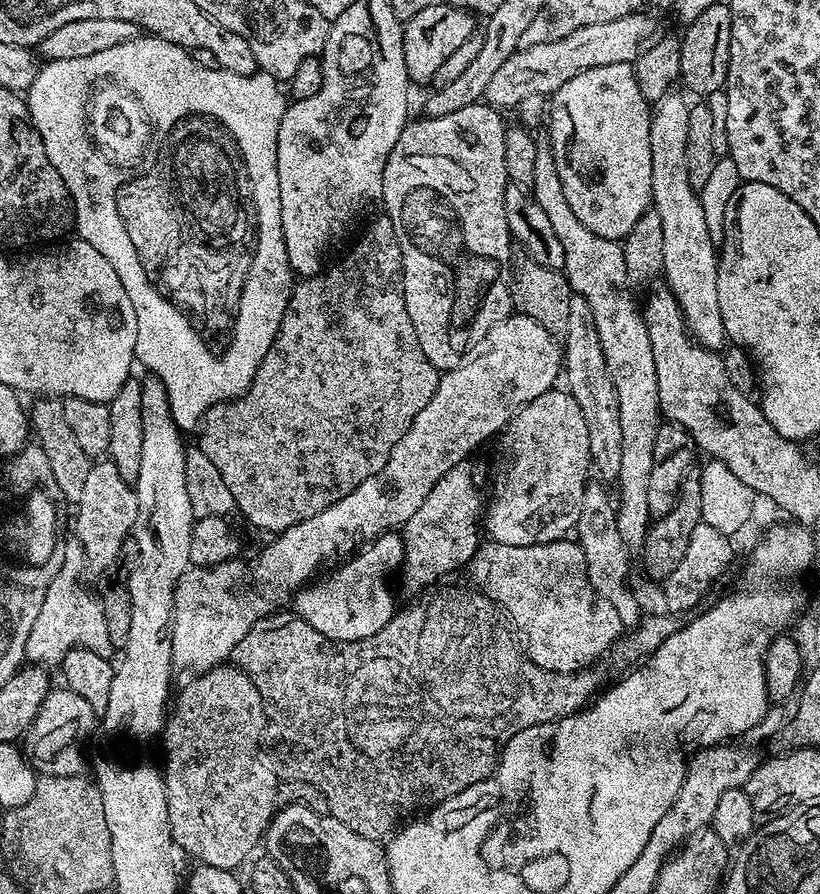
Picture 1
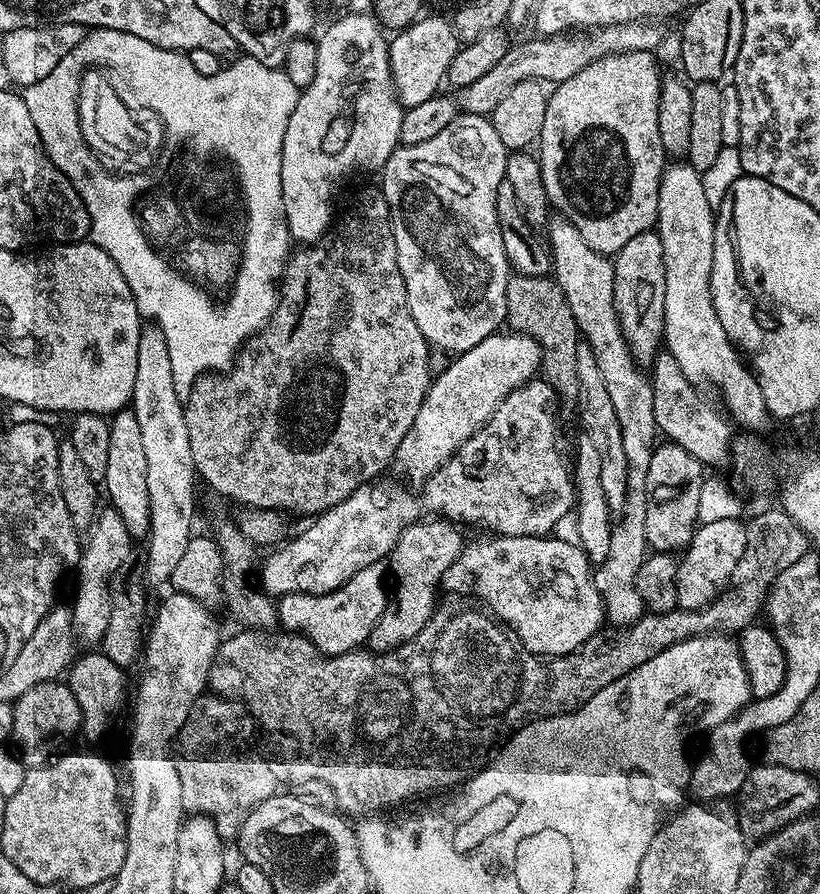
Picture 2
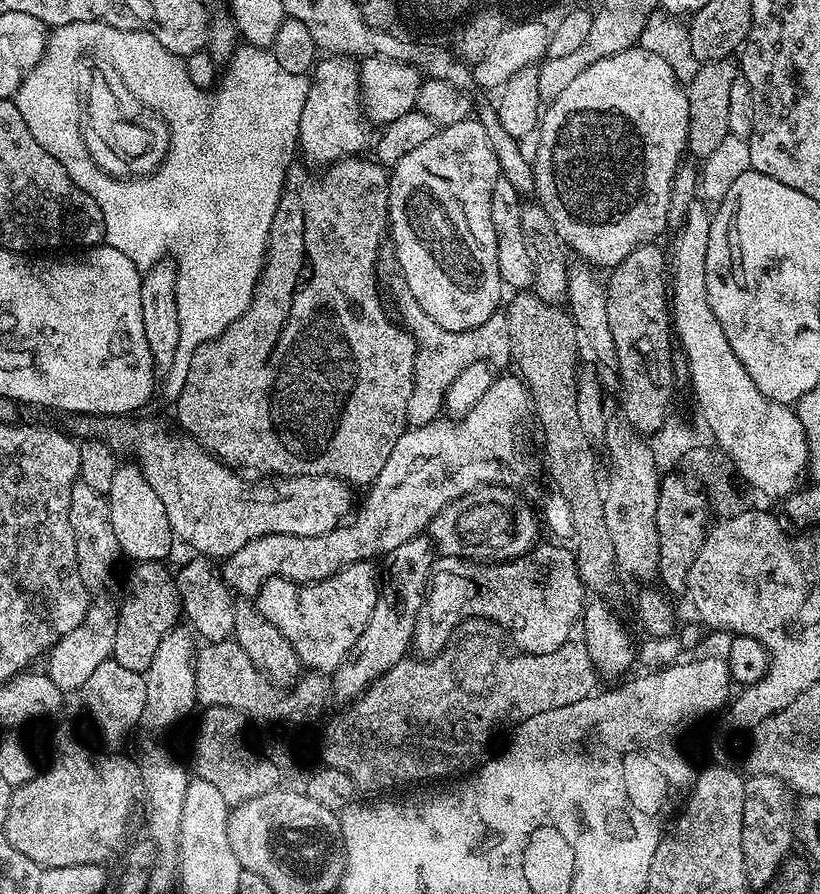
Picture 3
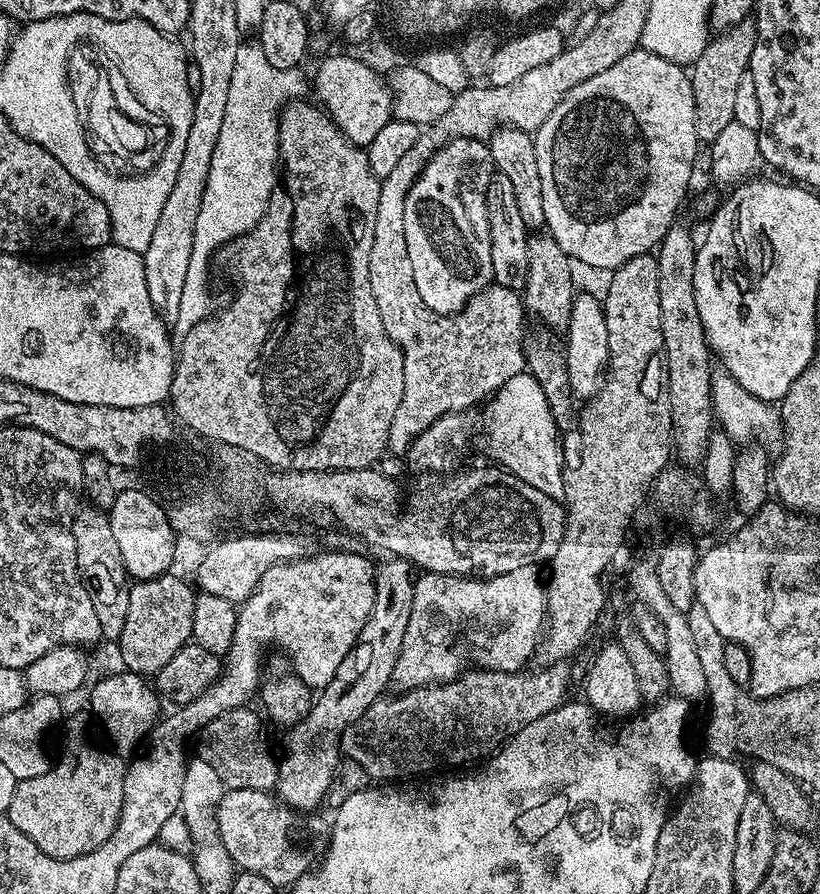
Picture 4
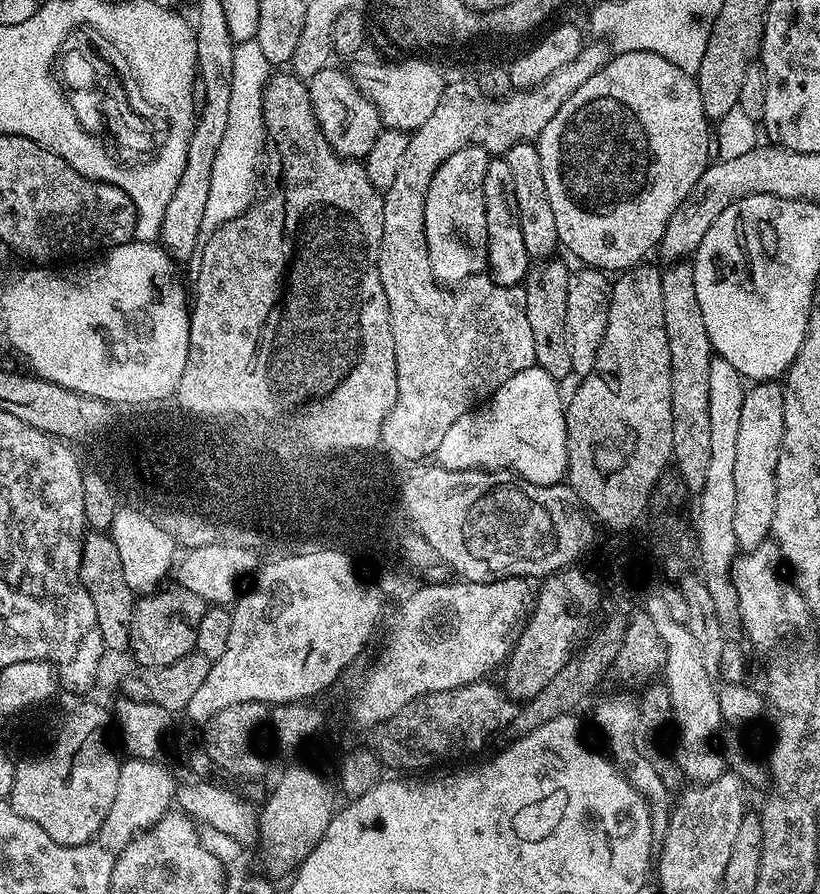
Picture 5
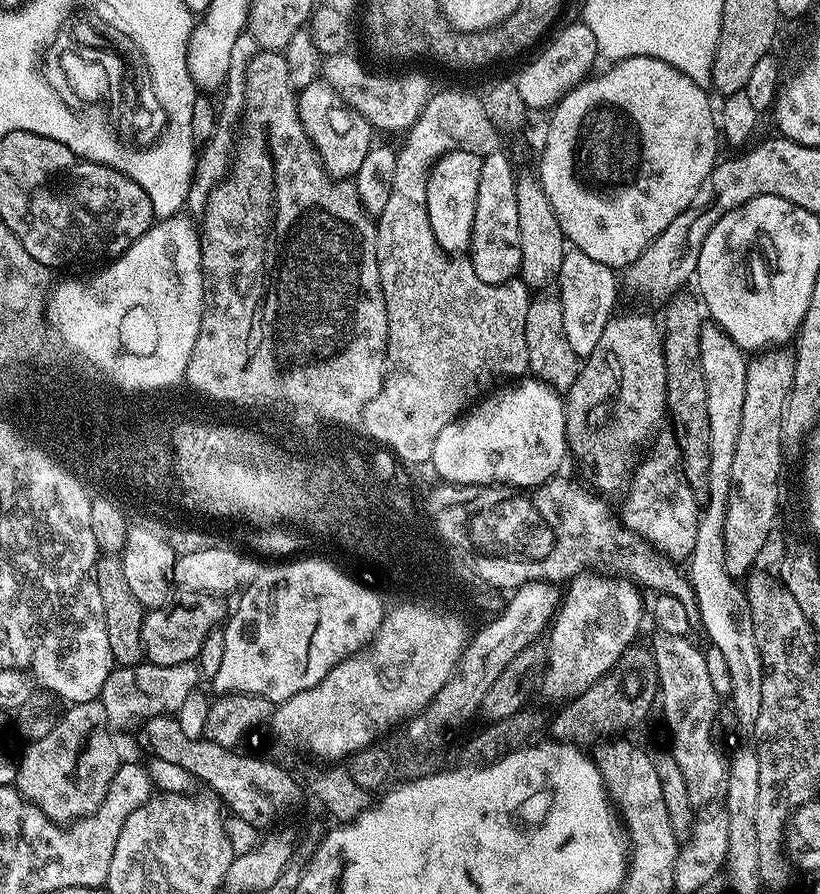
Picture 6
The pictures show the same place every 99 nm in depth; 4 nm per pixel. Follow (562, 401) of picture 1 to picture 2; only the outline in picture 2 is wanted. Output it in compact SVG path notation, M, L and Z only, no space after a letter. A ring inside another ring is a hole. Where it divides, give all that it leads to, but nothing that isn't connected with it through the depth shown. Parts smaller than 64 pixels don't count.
M550 444L540 450L534 452L536 456L526 456L526 464L516 466L512 472L512 486L498 488L494 492L498 496L480 496L480 488L436 488L436 484L431 484L429 480L424 481L424 493L420 497L407 492L412 491L407 487L399 488L396 484L363 484L350 494L350 498L338 502L338 506L319 513L301 536L292 536L275 549L277 552L270 553L268 557L265 555L258 568L259 587L273 598L291 592L315 596L330 594L338 590L338 586L350 582L358 570L387 561L402 530L421 519L427 508L432 511L429 513L453 522L459 521L461 516L466 523L481 524L497 536L547 536L559 520L566 519L568 514L570 516L576 502L576 490L569 461L558 460L558 454L554 454ZM508 490L518 498L524 490L526 494L536 494L536 498L534 502L510 502L510 496L504 500L504 492Z

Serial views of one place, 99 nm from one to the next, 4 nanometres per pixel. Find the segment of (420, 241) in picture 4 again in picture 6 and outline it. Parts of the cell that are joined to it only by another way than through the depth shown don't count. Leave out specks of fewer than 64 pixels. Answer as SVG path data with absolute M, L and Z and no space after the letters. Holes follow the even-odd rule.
M459 150L445 154L428 173L426 206L430 226L440 245L450 254L463 253L472 243L474 202L478 202L478 178L481 174L481 157L475 152Z

